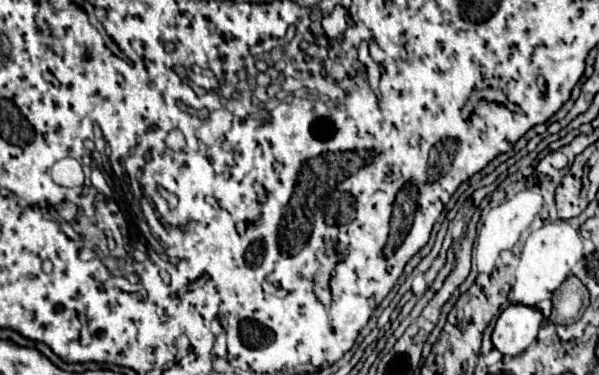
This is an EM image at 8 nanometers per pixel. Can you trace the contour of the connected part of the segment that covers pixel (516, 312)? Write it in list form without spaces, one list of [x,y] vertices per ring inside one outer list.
[[[510,304],[496,320],[492,344],[504,356],[516,356],[526,350],[542,326],[542,312],[530,306]]]

